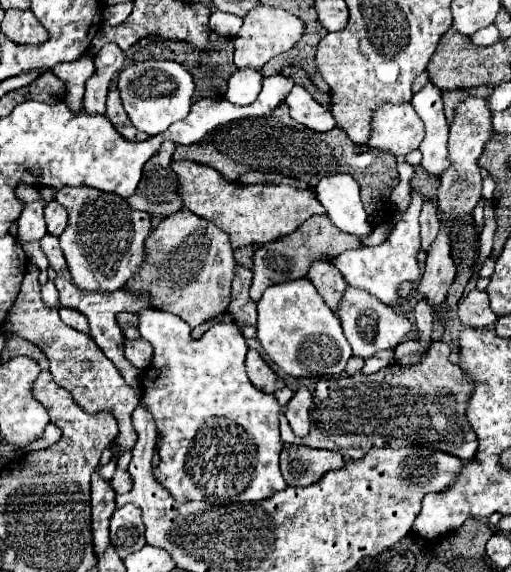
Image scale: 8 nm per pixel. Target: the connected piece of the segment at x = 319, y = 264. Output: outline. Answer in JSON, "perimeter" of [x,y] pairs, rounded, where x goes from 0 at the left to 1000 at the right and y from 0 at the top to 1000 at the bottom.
{"perimeter":[[[616,455],[605,465],[601,486],[613,493],[620,510],[632,517],[636,531],[644,538],[652,538],[652,545],[656,545],[656,528],[663,528],[675,500],[679,500],[667,476],[644,455]]]}

